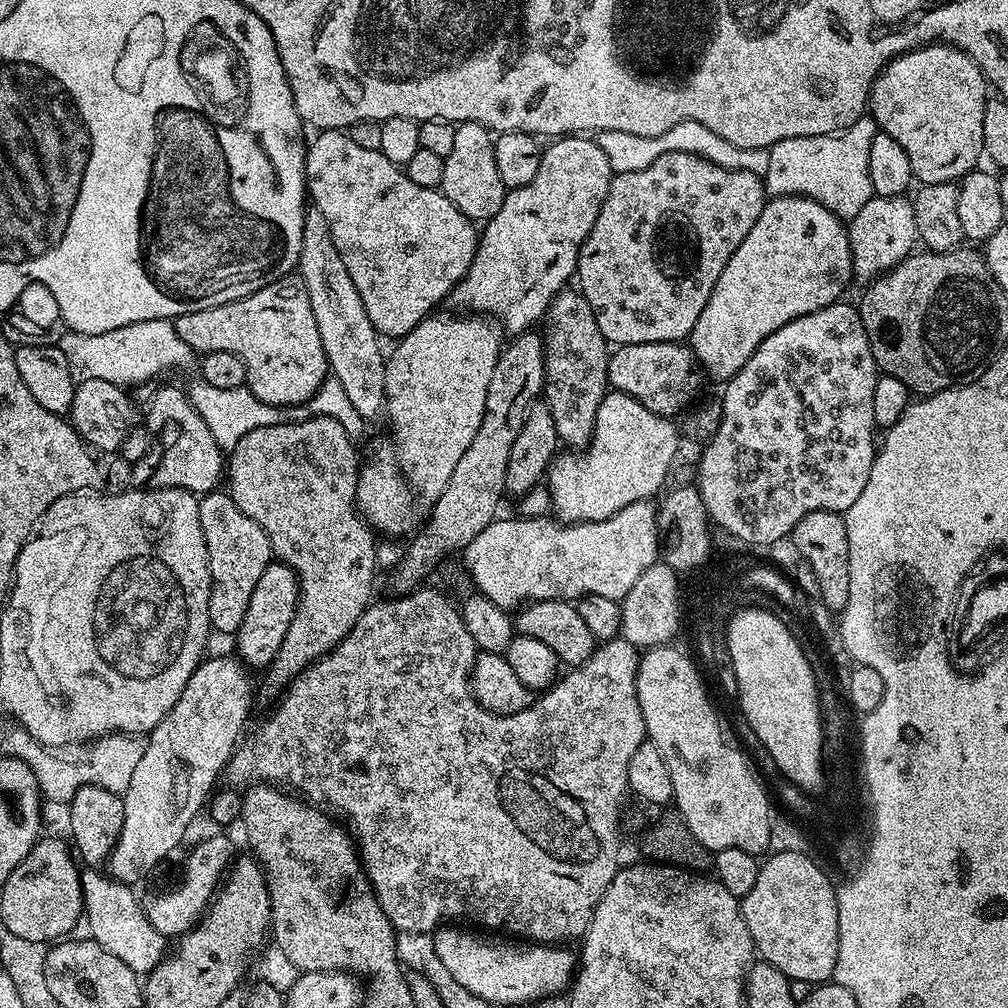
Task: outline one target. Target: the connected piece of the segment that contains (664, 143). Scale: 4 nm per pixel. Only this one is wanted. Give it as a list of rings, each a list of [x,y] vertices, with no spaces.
[[[689,120],[678,122],[678,126],[670,126],[666,134],[658,134],[654,138],[642,138],[642,134],[622,134],[618,130],[606,130],[595,133],[594,139],[596,145],[602,150],[602,154],[606,154],[606,162],[610,162],[613,173],[646,170],[646,166],[662,158],[662,154],[694,154],[723,168],[746,170],[761,178],[770,167],[768,149],[734,146],[734,142],[726,142],[726,138],[718,138],[714,130],[702,126],[702,122]]]

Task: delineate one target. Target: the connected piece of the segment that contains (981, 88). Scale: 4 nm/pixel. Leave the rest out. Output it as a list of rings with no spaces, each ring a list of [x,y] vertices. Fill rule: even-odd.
[[[943,42],[922,44],[889,60],[887,68],[877,76],[872,84],[870,115],[876,119],[879,131],[890,134],[890,138],[906,150],[913,177],[921,185],[950,184],[973,171],[979,165],[976,163],[982,160],[982,114],[987,92],[990,92],[990,85],[984,79],[984,71],[962,50]]]

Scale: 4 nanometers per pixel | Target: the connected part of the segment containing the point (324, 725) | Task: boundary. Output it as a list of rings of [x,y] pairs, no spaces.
[[[421,586],[414,592],[407,592],[405,596],[393,595],[392,600],[384,600],[381,604],[369,604],[362,618],[358,618],[354,630],[350,630],[350,634],[346,634],[340,644],[327,656],[321,656],[313,662],[306,671],[299,672],[271,709],[272,716],[266,717],[252,733],[249,731],[228,759],[227,783],[232,786],[251,786],[264,781],[273,786],[287,786],[305,801],[317,806],[327,806],[333,813],[344,811],[352,819],[350,828],[354,833],[360,863],[376,891],[386,918],[390,918],[397,933],[431,933],[445,922],[460,922],[465,916],[466,919],[481,924],[476,925],[481,929],[527,938],[541,944],[560,946],[565,942],[572,942],[568,940],[579,941],[588,929],[588,923],[602,894],[606,894],[622,864],[620,815],[624,812],[624,799],[630,796],[630,758],[634,758],[634,750],[638,750],[638,746],[646,740],[636,685],[641,649],[635,648],[623,638],[605,640],[592,651],[590,659],[565,671],[568,673],[565,676],[563,673],[541,695],[544,696],[541,700],[540,697],[533,699],[532,705],[526,710],[518,710],[518,714],[499,716],[482,707],[472,694],[470,673],[478,649],[474,638],[470,638],[470,630],[466,630],[466,622],[462,622],[459,607],[455,603],[451,604],[438,589],[428,587]]]

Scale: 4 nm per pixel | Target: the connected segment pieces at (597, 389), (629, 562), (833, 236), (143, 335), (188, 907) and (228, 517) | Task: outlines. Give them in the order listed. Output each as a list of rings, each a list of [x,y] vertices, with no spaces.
[[[568,286],[550,302],[548,313],[542,321],[544,337],[544,391],[543,403],[548,405],[554,418],[554,430],[557,441],[572,450],[583,450],[592,441],[594,422],[598,418],[598,406],[604,395],[610,390],[608,382],[608,357],[610,345],[608,339],[598,330],[598,318],[590,310],[590,302],[575,287]]]
[[[639,500],[638,502],[630,502],[630,506],[618,510],[610,518],[605,520],[584,520],[581,524],[557,522],[552,518],[515,518],[516,520],[497,518],[490,522],[490,526],[486,526],[486,530],[482,530],[482,534],[478,534],[478,538],[474,538],[474,542],[470,542],[464,547],[462,559],[464,559],[465,566],[468,567],[466,572],[471,583],[482,594],[486,594],[486,598],[490,598],[490,602],[494,602],[500,608],[516,610],[534,600],[567,600],[575,602],[580,597],[589,596],[590,594],[602,594],[602,598],[610,598],[620,602],[623,601],[626,594],[630,594],[630,586],[634,586],[634,582],[638,582],[638,578],[642,578],[645,570],[650,565],[657,563],[658,557],[661,555],[660,526],[656,523],[657,511],[657,505],[652,500]]]
[[[809,196],[771,197],[765,203],[762,214],[758,214],[758,222],[754,222],[750,234],[742,238],[742,246],[730,254],[726,270],[722,270],[722,274],[718,274],[718,282],[714,282],[706,310],[702,310],[702,314],[698,314],[698,322],[694,322],[690,347],[697,365],[712,376],[731,378],[742,370],[742,366],[746,366],[754,350],[758,350],[761,342],[770,338],[774,330],[786,326],[786,322],[794,318],[814,314],[814,310],[837,303],[853,280],[845,221]]]
[[[147,320],[122,326],[118,330],[106,330],[106,334],[82,334],[65,331],[59,345],[62,354],[66,354],[66,363],[70,365],[72,379],[79,382],[90,378],[102,378],[121,386],[140,384],[143,380],[152,380],[171,368],[180,368],[194,360],[194,353],[182,338],[178,338],[176,326],[172,320]]]
[[[208,836],[188,856],[184,864],[184,877],[177,888],[147,901],[146,909],[155,930],[167,938],[179,938],[196,927],[209,904],[212,903],[232,861],[232,840],[228,836]]]
[[[213,490],[203,493],[199,497],[198,518],[202,518],[202,534],[206,538],[206,554],[210,566],[210,578],[212,589],[210,590],[210,622],[213,633],[221,632],[228,638],[235,637],[237,630],[242,626],[242,618],[246,618],[246,606],[250,606],[250,594],[254,594],[254,586],[258,586],[258,578],[262,578],[262,570],[266,570],[268,564],[273,563],[274,557],[270,538],[238,506],[234,506],[232,497],[224,490]]]

